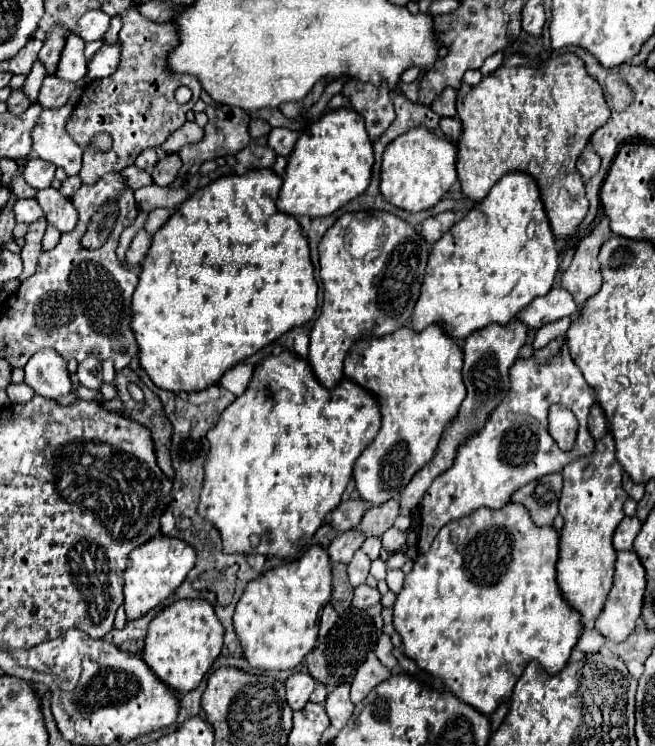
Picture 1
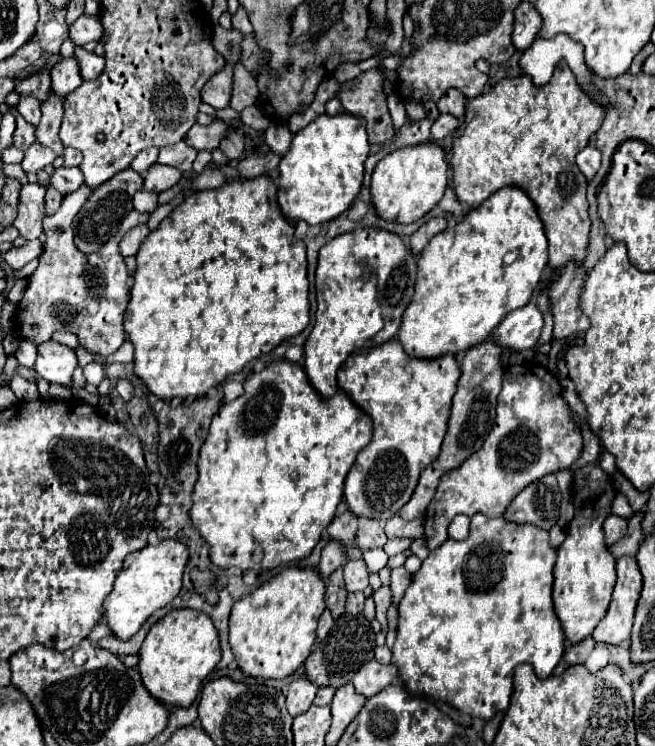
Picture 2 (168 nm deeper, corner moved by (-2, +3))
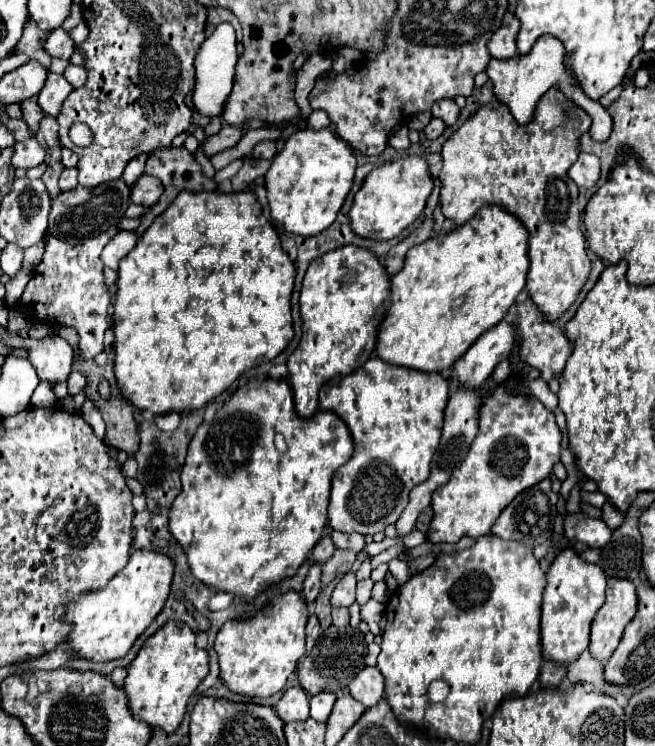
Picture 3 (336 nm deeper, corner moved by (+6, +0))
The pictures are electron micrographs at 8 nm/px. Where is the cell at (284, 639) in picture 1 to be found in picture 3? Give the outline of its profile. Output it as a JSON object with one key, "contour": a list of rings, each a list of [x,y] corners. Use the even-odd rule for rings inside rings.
{"contour":[[[288,592],[276,596],[262,612],[250,620],[230,620],[226,622],[214,642],[214,650],[220,662],[222,682],[236,694],[268,698],[280,692],[288,676],[296,670],[298,660],[304,656],[306,634],[304,626],[308,620],[308,606],[302,602],[302,594]]]}

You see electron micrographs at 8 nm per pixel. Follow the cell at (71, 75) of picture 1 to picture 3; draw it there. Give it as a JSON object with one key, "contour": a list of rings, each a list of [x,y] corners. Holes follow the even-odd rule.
{"contour":[[[48,74],[44,88],[38,94],[38,106],[42,108],[44,114],[50,116],[58,116],[62,102],[66,100],[66,96],[72,92],[72,86],[66,82],[66,78],[62,74]]]}

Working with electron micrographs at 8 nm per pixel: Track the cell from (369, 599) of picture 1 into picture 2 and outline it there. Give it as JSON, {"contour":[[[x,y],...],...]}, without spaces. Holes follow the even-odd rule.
{"contour":[[[350,593],[346,599],[346,611],[352,615],[360,615],[364,609],[364,593]]]}

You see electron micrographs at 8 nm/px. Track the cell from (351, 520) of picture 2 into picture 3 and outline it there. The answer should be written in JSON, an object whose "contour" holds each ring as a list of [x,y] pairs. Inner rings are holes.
{"contour":[[[324,536],[312,550],[312,562],[318,562],[318,564],[324,564],[332,554],[334,554],[334,544],[330,540],[330,536]]]}

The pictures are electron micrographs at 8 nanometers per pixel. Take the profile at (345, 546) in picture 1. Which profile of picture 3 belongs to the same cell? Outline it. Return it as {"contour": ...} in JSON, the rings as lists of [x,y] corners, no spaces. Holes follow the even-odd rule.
{"contour":[[[310,566],[310,572],[304,580],[304,590],[302,590],[306,604],[312,604],[320,592],[320,574],[322,574],[322,566]]]}

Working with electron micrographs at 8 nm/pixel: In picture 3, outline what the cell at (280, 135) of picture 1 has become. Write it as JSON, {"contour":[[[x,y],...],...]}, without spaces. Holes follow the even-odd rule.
{"contour":[[[270,140],[258,142],[252,150],[254,158],[264,158],[264,160],[272,160],[274,154],[276,154],[276,142],[270,142]]]}

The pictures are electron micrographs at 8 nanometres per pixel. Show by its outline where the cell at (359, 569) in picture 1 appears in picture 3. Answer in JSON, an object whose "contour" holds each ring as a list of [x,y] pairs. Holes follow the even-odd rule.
{"contour":[[[348,572],[332,592],[332,606],[352,606],[356,602],[356,578],[354,572]]]}

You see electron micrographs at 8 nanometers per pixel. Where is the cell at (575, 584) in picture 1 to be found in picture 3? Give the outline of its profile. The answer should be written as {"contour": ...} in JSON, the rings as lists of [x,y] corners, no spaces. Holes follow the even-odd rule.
{"contour":[[[572,548],[562,550],[546,572],[546,590],[540,618],[542,656],[562,666],[570,666],[586,648],[590,636],[590,624],[598,608],[604,604],[606,576],[598,564],[588,564]]]}

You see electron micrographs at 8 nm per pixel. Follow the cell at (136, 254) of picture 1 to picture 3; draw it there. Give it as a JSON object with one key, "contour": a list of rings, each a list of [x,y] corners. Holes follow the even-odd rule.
{"contour":[[[118,232],[108,244],[106,248],[102,250],[100,254],[100,260],[104,262],[104,266],[116,270],[118,268],[118,262],[128,256],[128,252],[136,246],[138,242],[138,236],[134,232]]]}

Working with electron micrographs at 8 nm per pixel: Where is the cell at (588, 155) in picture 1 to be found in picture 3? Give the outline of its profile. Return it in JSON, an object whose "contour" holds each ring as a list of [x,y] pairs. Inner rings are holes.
{"contour":[[[580,152],[578,160],[568,170],[568,176],[580,186],[580,188],[592,188],[600,180],[600,162],[598,156]]]}

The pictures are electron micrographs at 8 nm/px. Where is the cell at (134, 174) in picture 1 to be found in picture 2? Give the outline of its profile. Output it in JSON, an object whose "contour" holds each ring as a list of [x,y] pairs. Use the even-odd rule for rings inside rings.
{"contour":[[[126,169],[118,175],[114,175],[112,179],[108,179],[102,187],[96,187],[94,193],[90,195],[90,199],[86,201],[86,207],[82,207],[82,211],[74,217],[74,243],[84,251],[84,253],[92,253],[98,251],[120,227],[122,219],[134,209],[132,207],[132,195],[142,189],[142,175],[134,169]]]}

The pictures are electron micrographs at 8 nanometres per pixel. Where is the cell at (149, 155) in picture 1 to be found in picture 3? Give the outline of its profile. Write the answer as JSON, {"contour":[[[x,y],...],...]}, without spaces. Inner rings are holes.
{"contour":[[[138,154],[138,158],[132,158],[132,160],[128,162],[128,166],[126,166],[124,174],[122,174],[122,180],[124,180],[128,186],[132,186],[132,184],[144,174],[146,158],[148,158],[148,154]]]}

